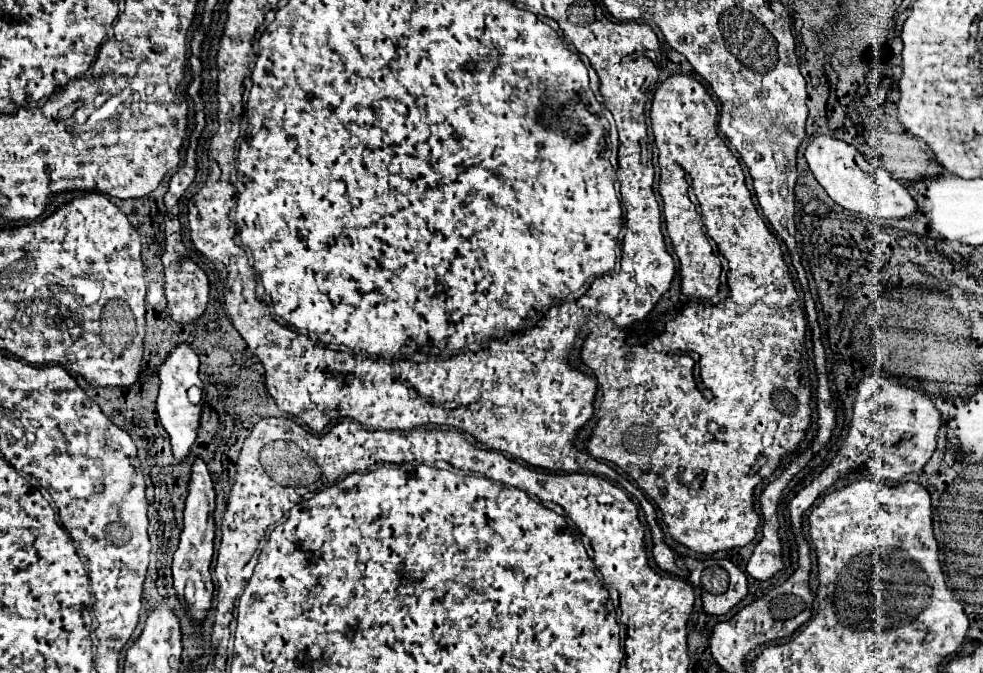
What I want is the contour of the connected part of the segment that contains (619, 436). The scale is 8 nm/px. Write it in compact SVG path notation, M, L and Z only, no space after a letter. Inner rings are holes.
M675 74L675 76L669 76L669 78L667 78L667 80L665 80L665 82L663 82L663 84L661 84L661 86L659 86L659 88L657 88L657 90L655 90L655 96L653 96L653 106L651 106L651 126L653 126L653 136L655 136L655 144L657 144L657 148L659 148L659 168L661 168L661 182L659 182L659 194L661 194L661 198L663 198L663 214L665 214L665 224L667 224L667 234L669 234L669 238L671 238L671 244L673 244L673 248L675 248L675 254L677 254L677 258L679 258L679 274L680 274L680 277L681 277L681 279L682 279L682 294L683 294L683 296L684 296L684 298L687 298L687 299L688 299L688 300L690 300L690 299L691 299L691 298L693 298L693 297L694 297L694 298L698 298L698 299L702 299L702 298L705 298L705 301L707 301L707 300L710 300L710 299L711 299L711 298L712 298L712 297L713 297L713 296L715 296L715 295L717 295L717 294L718 294L718 293L719 293L719 285L720 285L720 275L721 275L721 270L722 270L722 268L721 268L721 263L720 263L720 261L719 261L719 258L717 258L717 256L715 256L715 254L713 254L713 248L711 248L711 244L709 244L709 238L707 238L707 236L705 236L705 234L703 234L703 225L704 225L704 227L705 227L705 228L707 228L707 229L706 229L706 233L707 233L707 234L708 234L708 235L709 235L709 236L710 236L710 237L711 237L711 238L712 238L712 239L713 239L713 240L714 240L714 241L715 241L715 242L717 242L717 246L718 246L718 249L719 249L719 253L720 253L720 254L721 254L721 255L722 255L722 256L725 256L725 260L727 260L727 261L728 261L728 264L729 264L729 272L728 272L728 275L727 275L727 283L728 283L728 287L729 287L729 290L730 290L730 292L729 292L729 296L728 296L728 297L727 297L727 298L726 298L726 299L724 299L724 300L721 300L721 302L719 302L719 304L710 304L710 303L708 303L708 302L705 302L705 301L698 301L698 302L688 302L688 303L685 303L685 304L684 304L684 306L681 306L681 308L679 308L679 309L678 309L678 311L677 311L677 316L675 316L675 318L672 318L672 319L670 319L670 320L668 320L668 321L667 321L667 322L666 322L666 324L665 324L665 326L664 326L664 328L663 328L663 330L662 330L662 331L661 331L661 332L660 332L660 336L659 336L659 335L657 335L657 336L656 336L656 337L655 337L655 338L653 338L653 340L649 340L649 342L643 342L643 344L631 344L631 342L629 342L629 338L627 338L627 332L625 332L625 330L619 330L619 328L617 328L617 326L613 326L613 324L611 324L611 320L607 320L607 317L605 317L605 316L597 316L597 315L595 315L595 316L594 316L594 315L593 315L593 316L590 316L590 317L589 317L589 320L587 320L587 321L588 321L588 323L587 323L587 328L588 328L588 330L589 330L589 336L587 336L587 338L585 338L585 324L583 324L583 328L582 328L582 330L581 330L581 333L580 333L580 336L584 336L584 337L583 337L583 338L582 338L582 340L583 340L583 350L581 350L581 358L583 358L583 362L585 362L585 364L589 364L589 368L591 368L591 370L593 370L593 374L595 374L595 378L597 378L597 382L599 382L599 388L603 388L603 390L601 390L601 400L603 400L603 404L601 404L601 414L599 414L599 424L597 424L597 428L595 428L595 434L593 434L593 436L591 436L591 442L589 442L589 450L591 450L591 454L593 454L593 456L595 456L595 458L603 458L603 460L609 460L609 462L615 462L615 464L617 464L617 466L619 466L619 468L621 468L621 470L623 470L623 472L625 472L625 474L629 474L629 476L631 476L631 478L633 478L633 480L635 480L635 482L637 482L637 486L639 486L639 488L641 488L641 490L645 490L645 492L647 492L647 496L649 496L649 498L651 498L651 500L653 500L653 502L655 502L655 506L657 506L657 508L659 508L659 510L661 510L661 514L663 514L663 522L665 522L665 524L667 524L667 528L669 528L669 532L671 532L671 536L673 536L673 538L675 538L675 540L677 540L677 542L681 542L681 544L685 544L685 546L689 546L689 548L691 548L691 550L695 550L695 552L701 552L701 554L713 554L713 552L717 552L717 550L731 550L731 548L737 548L737 546L745 546L745 544L749 544L749 542L751 542L751 540L753 540L753 538L755 538L755 530L757 530L757 526L759 526L759 516L757 516L757 512L755 512L755 510L753 510L753 490L755 490L755 486L757 486L757 484L759 484L759 482L761 482L761 480L763 480L763 478L767 478L767 476L771 476L771 474L773 474L773 472L775 472L775 468L777 468L777 464L779 464L779 460L781 460L781 458L783 458L783 456L789 456L789 454L793 454L793 452L795 452L795 448L797 448L797 444L799 444L799 442L801 442L801 440L803 440L803 436L805 436L805 430L807 430L807 426L809 426L809 420L811 420L811 412L813 412L813 410L811 410L811 390L809 390L809 388L805 388L805 386L801 386L801 384L799 384L799 372L797 372L797 364L799 364L799 358L801 358L801 352L803 352L803 350L805 350L805 348L803 348L803 338L805 338L805 324L807 324L807 322L805 322L805 316L803 316L803 310L801 310L801 306L799 306L799 296L797 296L797 290L795 290L795 286L793 286L793 280L791 280L791 276L789 276L789 268L787 268L787 264L785 264L785 262L783 262L783 254L781 254L781 248L779 248L779 242L777 242L777 238L775 238L775 236L773 236L773 234L771 234L771 232L769 232L769 228L767 228L767 226L765 226L765 222L763 222L763 220L761 220L761 216L759 216L759 212L757 212L757 208L755 208L755 204L753 204L753 200L751 200L751 194L749 194L749 190L747 190L747 186L745 186L745 176L743 176L743 168L741 168L741 164L739 164L739 162L737 162L737 158L735 158L735 156L733 156L733 154L731 154L731 152L729 152L729 148L727 148L727 146L725 146L725 142L723 142L723 140L721 140L721 136L719 136L719 134L717 134L717 106L715 106L715 102L713 102L713 98L711 98L711 96L709 96L709 92L707 92L707 90L705 90L705 88L703 88L703 84L699 84L699 82L697 82L697 80L695 80L695 78L691 78L691 76L685 76L685 74ZM683 170L685 170L685 172L687 172L687 174L689 174L689 176L691 176L691 186L693 186L693 192L695 192L695 194L697 194L697 200L699 200L699 205L700 205L700 208L701 208L701 216L699 216L699 214L697 214L697 212L695 212L695 206L693 206L693 202L691 202L691 200L689 200L689 196L687 196L687 182L685 182L685 178L683 178L683 174L681 174L681 172L683 172ZM687 351L693 351L693 352L697 352L697 354L699 354L699 356L701 356L701 360L699 360L699 364L701 364L701 366L700 366L700 367L701 367L701 370L700 370L700 378L701 378L701 382L702 382L702 386L701 386L701 387L698 387L698 385L697 385L697 383L696 383L696 381L695 381L695 378L693 378L693 366L694 366L694 365L695 365L695 362L694 362L694 364L693 364L693 361L694 361L694 360L693 360L693 358L689 358L689 356L688 356L688 355L680 355L680 352L685 352L685 353L686 353L686 352L687 352ZM701 388L703 388L703 389L704 389L704 388L708 388L708 389L709 389L709 390L711 390L711 392L713 392L713 399L711 399L711 400L710 400L710 401L708 401L708 400L706 400L706 399L705 399L705 398L703 398L703 394L702 394L702 390L701 390ZM757 454L759 454L759 458L761 458L761 456L763 456L763 464L761 464L761 468L759 468L759 476L749 476L749 470L751 470L751 466L753 466L753 464L755 464L755 462L757 462ZM697 478L701 478L701 482L699 482L699 484L701 484L701 486L699 486L699 488L689 488L689 486L687 486L687 484L691 484L691 482L693 482L693 480L697 480Z

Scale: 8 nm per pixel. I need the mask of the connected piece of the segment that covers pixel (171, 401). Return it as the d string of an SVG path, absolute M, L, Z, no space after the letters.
M175 344L165 360L159 364L157 368L157 376L159 376L159 394L157 394L157 414L159 414L159 420L163 424L163 428L167 430L169 438L171 438L171 446L173 446L173 454L175 458L183 460L187 454L189 454L189 448L191 444L195 442L197 438L197 426L199 426L199 414L201 414L201 406L199 404L193 404L189 398L187 398L187 390L191 386L203 386L199 376L197 376L197 370L199 370L199 358L197 354L187 346L187 344Z

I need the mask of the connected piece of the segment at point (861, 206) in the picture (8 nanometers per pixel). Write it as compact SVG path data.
M817 136L807 146L805 160L817 182L841 208L865 214L869 218L911 218L917 212L917 202L911 194L897 180L893 180L883 166L871 162L851 144L831 136Z

